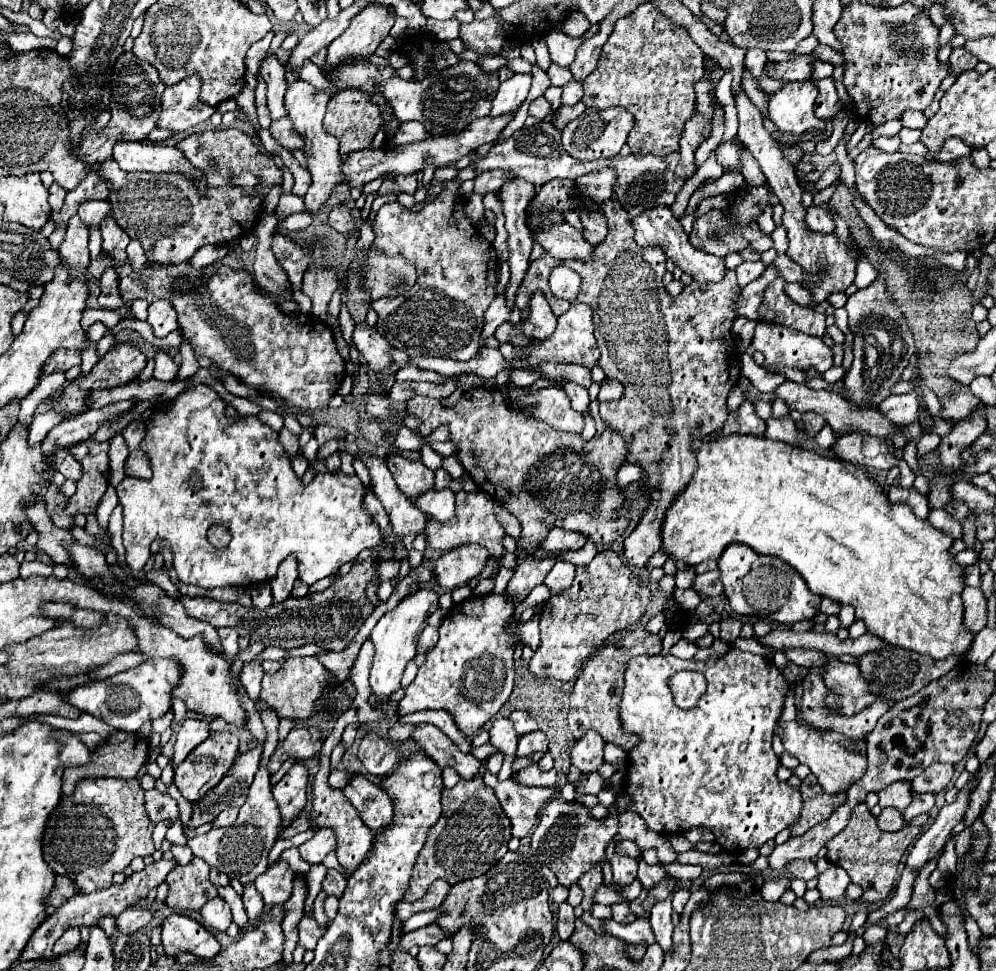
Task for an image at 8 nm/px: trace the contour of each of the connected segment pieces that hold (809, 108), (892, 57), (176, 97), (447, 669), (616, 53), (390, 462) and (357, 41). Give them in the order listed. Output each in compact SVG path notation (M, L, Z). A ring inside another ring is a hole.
M809 81L787 83L779 93L769 97L769 119L781 129L793 135L801 135L807 129L825 129L813 113L817 99L817 85Z
M853 1L843 7L843 15L833 31L843 43L847 63L843 83L853 99L855 113L873 125L899 119L905 109L923 111L947 77L947 65L937 61L939 29L911 3L881 9Z
M197 73L181 79L177 85L169 85L161 95L163 111L157 121L157 127L185 131L209 119L216 108L205 105L199 99L199 91L201 91L201 79L197 77Z
M505 593L469 597L453 605L439 627L439 641L425 653L425 663L405 689L399 713L443 709L455 715L463 735L473 735L481 729L503 707L513 689L513 645L517 639L503 629L513 611L515 607L507 601Z
M651 3L619 19L601 49L597 69L583 79L583 103L595 109L623 107L635 117L627 145L633 155L667 155L677 151L687 117L695 113L695 81L703 77L703 51L685 27L673 25Z
M389 455L387 457L387 467L397 483L397 487L409 497L421 497L421 493L433 491L433 475L435 471L431 471L429 467L425 467L423 463L411 463L407 459L403 459L401 455Z
M371 3L365 7L361 13L357 13L357 17L353 17L349 29L345 29L345 33L341 33L341 37L329 45L323 75L331 73L335 65L341 65L349 57L373 55L379 43L389 35L393 23L393 15L387 13L385 5Z

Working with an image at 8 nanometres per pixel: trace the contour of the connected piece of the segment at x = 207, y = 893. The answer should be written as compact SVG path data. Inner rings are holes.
M193 857L193 861L187 865L177 865L169 873L167 883L169 895L165 903L169 907L199 911L205 901L217 897L217 887L209 881L209 865L197 857Z

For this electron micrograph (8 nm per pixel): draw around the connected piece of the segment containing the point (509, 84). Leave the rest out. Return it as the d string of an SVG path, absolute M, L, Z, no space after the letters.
M515 73L511 79L503 81L499 85L499 91L497 91L495 99L493 99L491 117L497 117L497 115L503 115L507 111L517 109L527 99L531 79L533 77L529 73Z

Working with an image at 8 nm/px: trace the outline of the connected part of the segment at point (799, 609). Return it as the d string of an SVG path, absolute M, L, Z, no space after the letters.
M733 543L719 557L719 573L725 587L725 595L735 613L755 619L769 619L777 623L795 623L811 619L819 613L821 597L811 593L803 577L783 559L759 555L747 545Z

